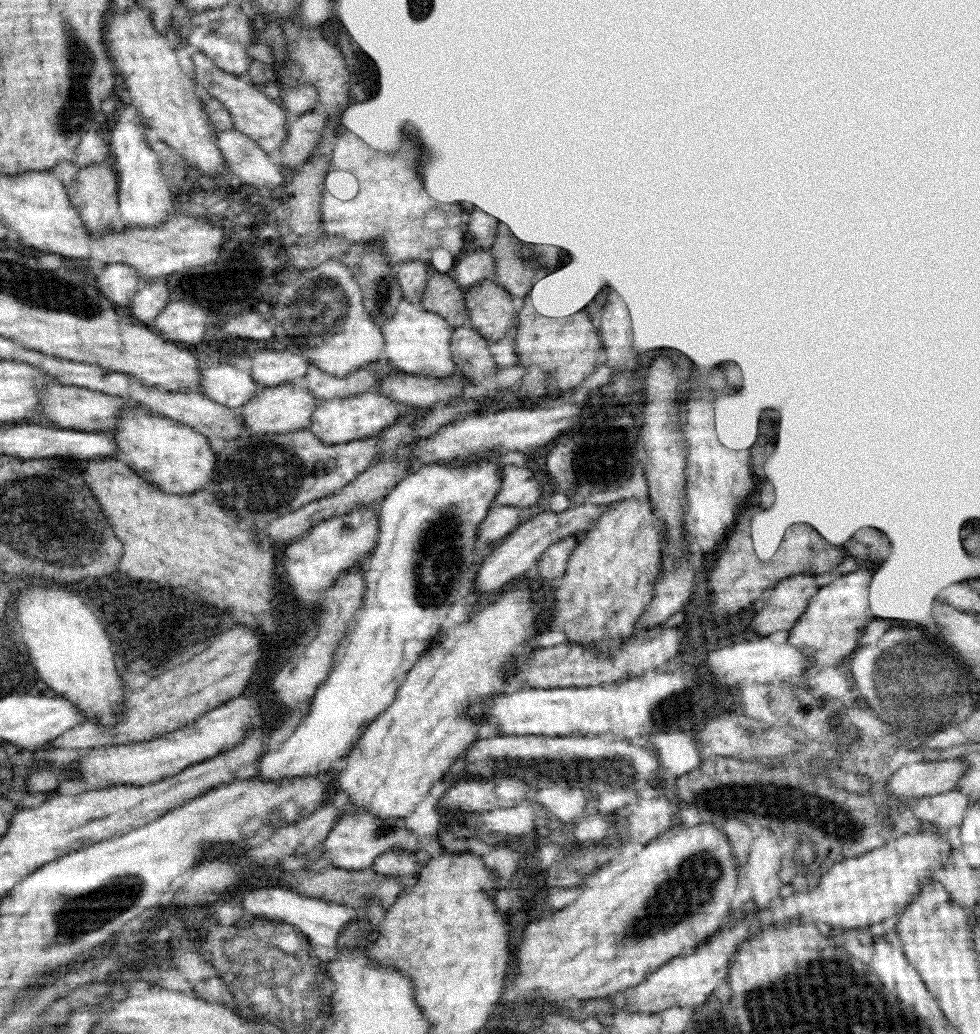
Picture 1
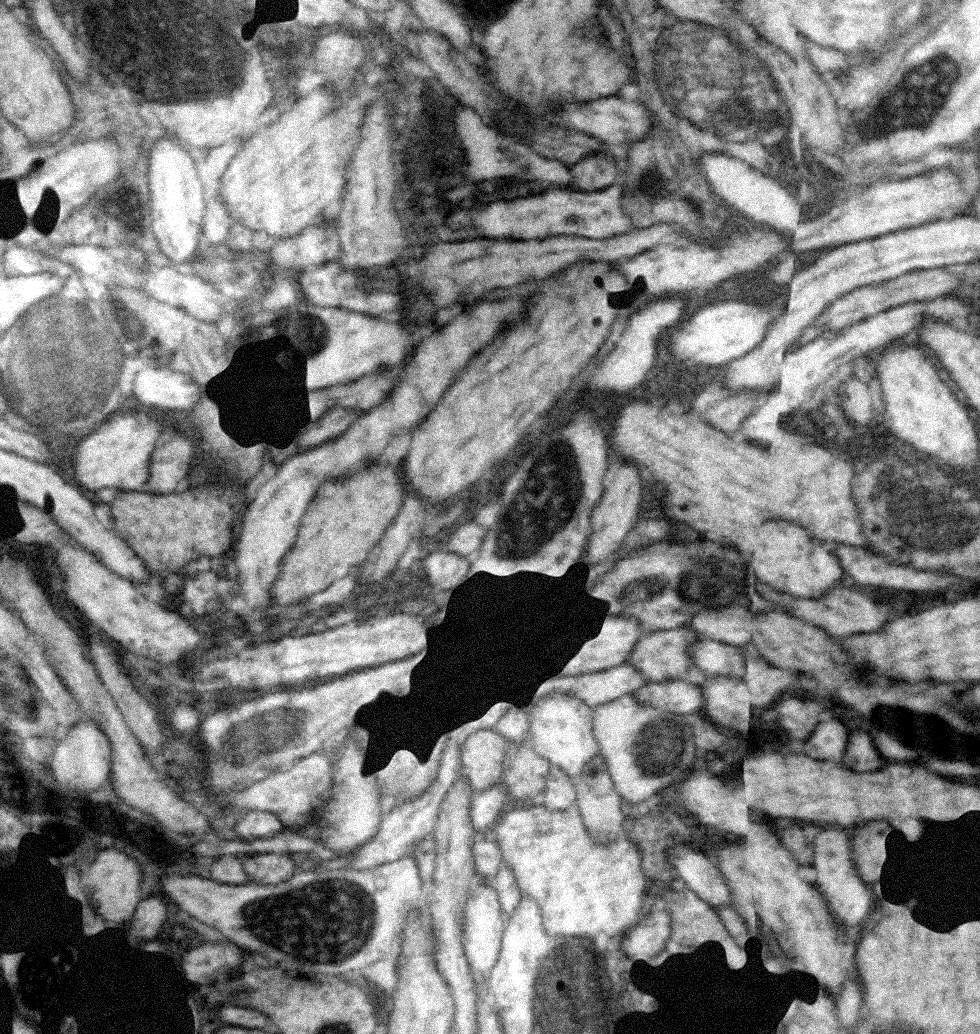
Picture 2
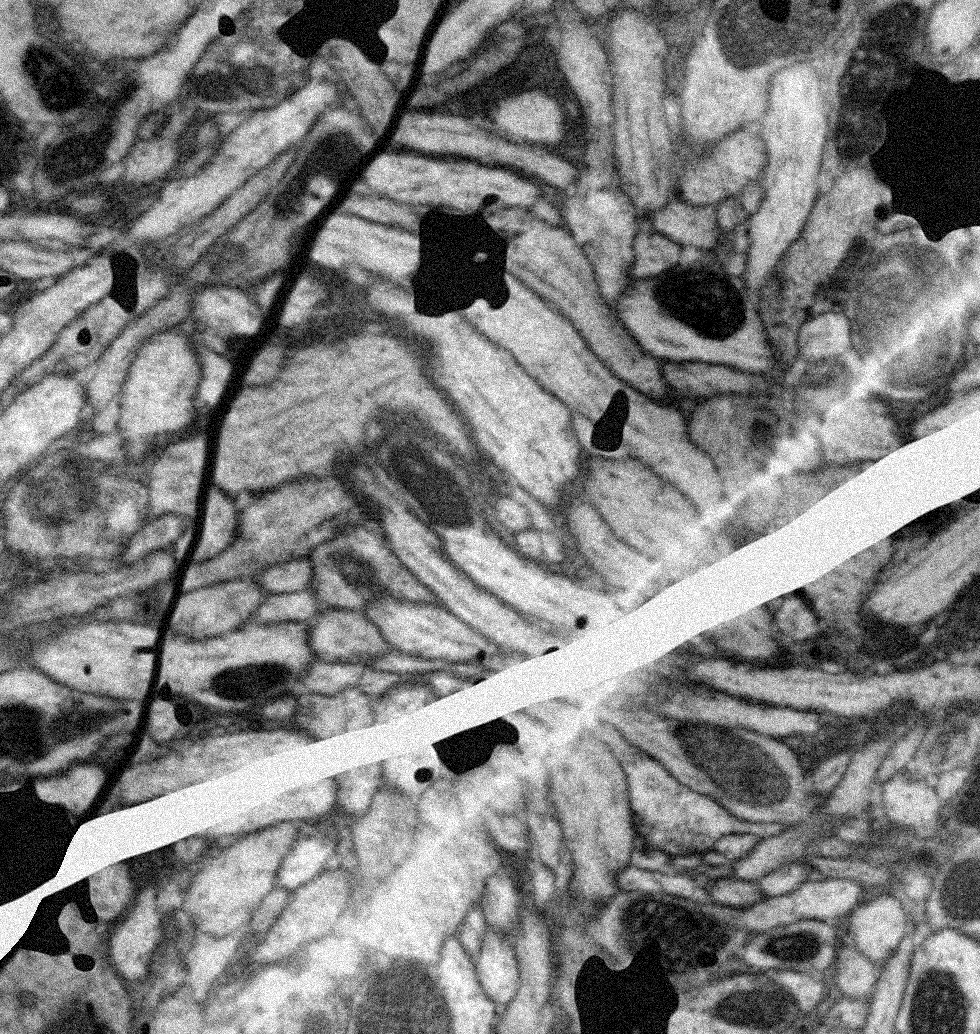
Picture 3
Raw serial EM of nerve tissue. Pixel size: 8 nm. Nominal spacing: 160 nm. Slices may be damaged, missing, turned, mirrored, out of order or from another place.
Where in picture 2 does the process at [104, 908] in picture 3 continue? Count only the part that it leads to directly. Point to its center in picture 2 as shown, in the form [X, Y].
[879, 852]

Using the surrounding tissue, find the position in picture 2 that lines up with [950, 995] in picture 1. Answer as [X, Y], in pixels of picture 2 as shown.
[31, 51]

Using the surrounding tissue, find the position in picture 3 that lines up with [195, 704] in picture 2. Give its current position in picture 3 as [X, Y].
[787, 720]

